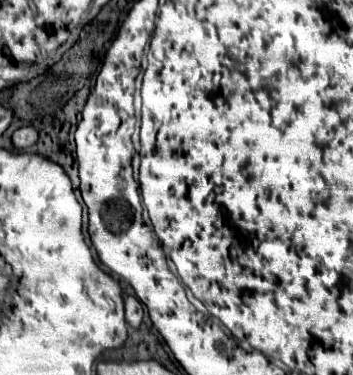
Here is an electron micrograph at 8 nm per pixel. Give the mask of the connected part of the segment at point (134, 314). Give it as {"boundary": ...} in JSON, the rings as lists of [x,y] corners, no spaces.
{"boundary":[[[124,293],[124,313],[126,313],[126,321],[130,327],[140,327],[144,311],[142,311],[142,303],[138,301],[138,297]]]}

